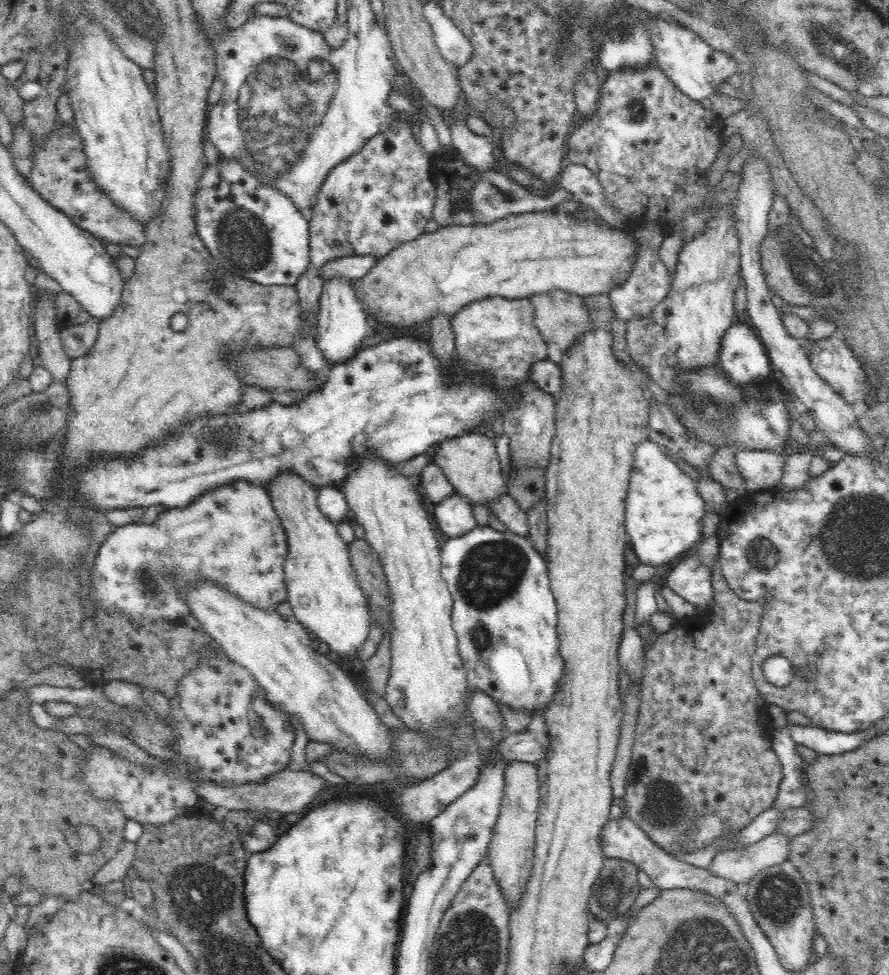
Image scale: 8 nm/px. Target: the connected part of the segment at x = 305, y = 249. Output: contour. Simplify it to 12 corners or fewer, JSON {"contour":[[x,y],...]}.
{"contour":[[238,160],[208,164],[196,232],[226,270],[292,285],[308,215]]}

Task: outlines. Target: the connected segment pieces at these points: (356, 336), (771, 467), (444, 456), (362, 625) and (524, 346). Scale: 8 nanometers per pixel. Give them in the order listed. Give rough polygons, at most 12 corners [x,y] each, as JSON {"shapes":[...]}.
{"shapes":[[[323,280],[315,339],[331,366],[356,354],[370,322],[352,287]],[[734,451],[747,493],[776,488],[787,456]],[[494,439],[439,443],[432,462],[473,505],[507,492]],[[294,471],[266,489],[287,602],[332,658],[372,627],[348,544]],[[529,297],[474,300],[450,318],[457,366],[494,387],[547,358]]]}

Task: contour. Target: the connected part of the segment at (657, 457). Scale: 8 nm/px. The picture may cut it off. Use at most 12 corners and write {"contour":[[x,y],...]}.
{"contour":[[636,444],[625,531],[657,567],[702,538],[693,475]]}

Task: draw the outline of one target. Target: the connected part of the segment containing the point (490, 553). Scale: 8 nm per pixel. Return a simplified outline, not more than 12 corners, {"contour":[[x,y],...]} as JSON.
{"contour":[[440,547],[468,700],[543,714],[564,674],[546,559]]}

